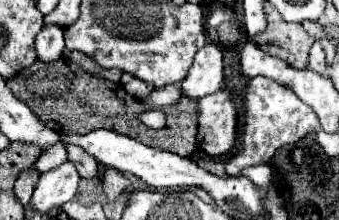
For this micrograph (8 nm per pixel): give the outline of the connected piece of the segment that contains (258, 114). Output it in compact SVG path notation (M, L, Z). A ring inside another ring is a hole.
M254 77L246 85L244 95L244 133L242 133L242 151L236 153L226 165L228 175L240 175L244 167L266 165L270 163L276 149L288 143L304 139L308 133L320 131L320 121L314 109L302 103L288 87L274 83L266 77Z

